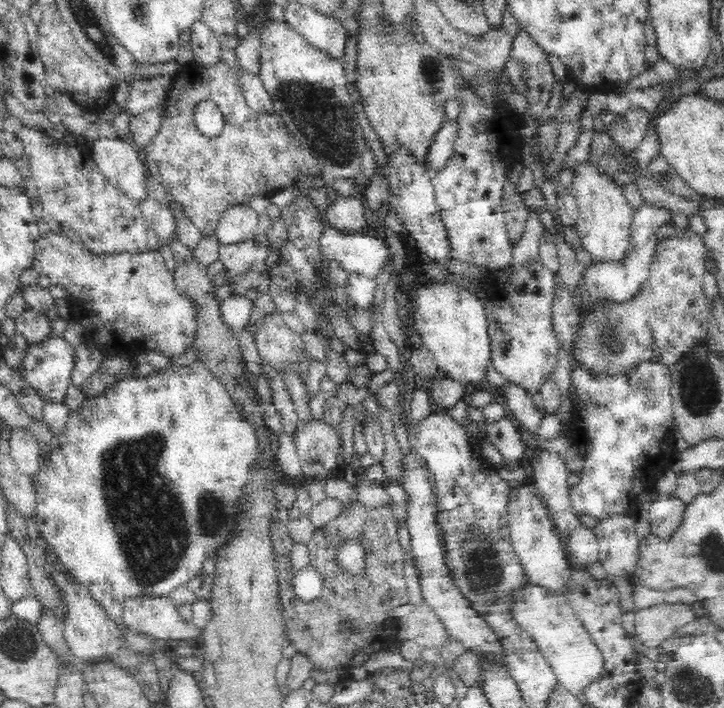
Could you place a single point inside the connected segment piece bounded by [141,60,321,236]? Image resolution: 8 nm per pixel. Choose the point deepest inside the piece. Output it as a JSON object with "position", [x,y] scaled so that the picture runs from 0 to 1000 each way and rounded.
{"position":[352,218]}

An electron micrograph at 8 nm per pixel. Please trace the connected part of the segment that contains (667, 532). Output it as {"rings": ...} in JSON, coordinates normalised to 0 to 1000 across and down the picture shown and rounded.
{"rings":[[[910,695],[896,722],[896,740],[903,758],[923,763],[931,757],[943,739],[945,725],[945,710],[936,702]]]}

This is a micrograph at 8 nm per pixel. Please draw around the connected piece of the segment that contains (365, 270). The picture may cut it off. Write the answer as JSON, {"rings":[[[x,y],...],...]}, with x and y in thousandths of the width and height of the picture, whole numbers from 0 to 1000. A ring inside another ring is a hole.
{"rings":[[[450,299],[441,302],[442,312],[445,312],[445,332],[441,338],[441,347],[448,366],[467,369],[479,387],[492,386],[512,394],[519,393],[528,384],[528,379],[533,376],[536,362],[539,362],[535,342],[519,332],[507,332],[503,326],[474,328],[464,325],[452,314]]]}

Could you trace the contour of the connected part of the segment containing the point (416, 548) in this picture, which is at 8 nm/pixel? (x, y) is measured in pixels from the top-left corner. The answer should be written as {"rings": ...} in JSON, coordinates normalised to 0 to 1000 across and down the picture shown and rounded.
{"rings":[[[566,638],[557,644],[557,689],[565,699],[562,716],[562,744],[568,757],[566,782],[579,808],[579,822],[586,850],[598,857],[605,874],[616,887],[624,903],[634,905],[645,919],[655,921],[673,939],[700,942],[698,915],[693,904],[685,900],[678,886],[651,860],[649,850],[628,832],[628,826],[617,814],[616,798],[612,797],[610,764],[605,757],[605,742],[599,729],[599,696],[594,692],[594,674],[584,661],[586,648]]]}

